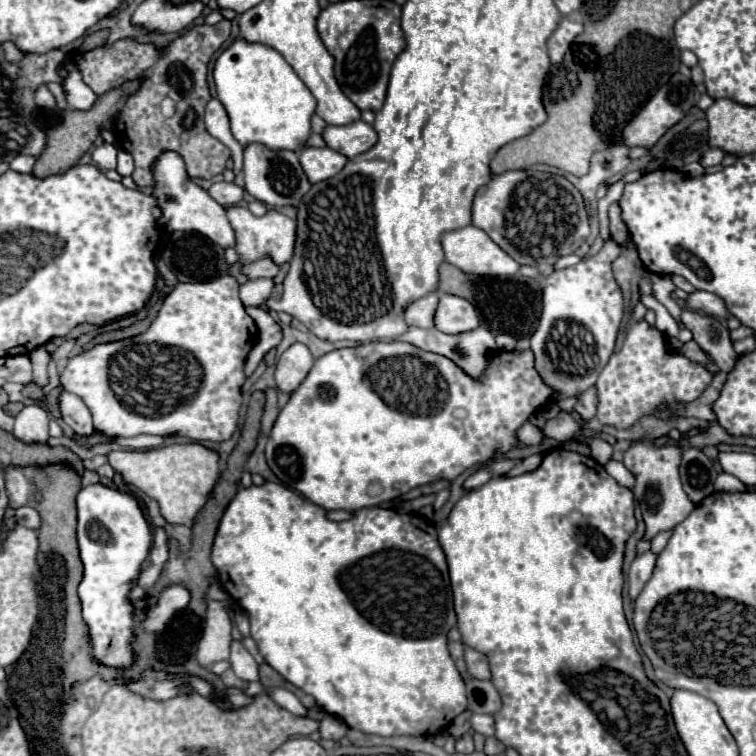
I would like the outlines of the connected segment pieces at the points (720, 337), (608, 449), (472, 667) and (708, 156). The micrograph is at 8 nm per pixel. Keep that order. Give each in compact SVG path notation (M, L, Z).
M682 310L682 324L692 332L698 346L714 358L716 366L722 372L732 370L732 366L738 360L738 354L732 348L728 328L720 320L712 316L696 314L692 310Z
M598 438L590 442L590 450L592 450L592 458L598 460L600 464L606 464L612 456L612 446L604 440L598 440Z
M466 648L464 660L466 660L468 672L470 672L474 678L480 678L480 680L490 680L490 678L492 678L492 674L490 674L490 664L488 664L486 654L482 654L482 652L474 650L474 648Z
M708 148L706 152L704 152L704 156L702 156L702 164L704 166L716 166L716 164L720 164L722 162L722 158L724 158L724 150L720 150L720 148Z

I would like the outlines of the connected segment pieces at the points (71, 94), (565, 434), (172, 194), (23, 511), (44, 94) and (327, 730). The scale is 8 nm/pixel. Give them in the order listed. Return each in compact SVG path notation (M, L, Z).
M68 56L64 58L64 64L66 64L66 70L68 70L68 76L62 82L62 86L64 86L64 92L66 92L68 106L74 108L74 110L92 108L92 104L96 102L96 94L82 82L82 76L76 70L76 64Z
M560 412L554 420L546 421L541 430L546 438L566 442L566 440L570 440L574 436L574 432L578 428L580 428L580 424L568 412Z
M164 150L160 158L152 164L152 174L154 174L154 184L152 184L152 196L156 198L156 206L160 206L160 218L156 224L164 228L166 232L200 232L212 242L220 244L222 248L234 246L234 230L226 218L226 210L210 198L210 194L194 184L186 172L184 158L176 154L174 150Z
M30 506L16 508L16 522L22 524L22 526L26 526L26 528L32 528L32 530L38 530L40 528L40 516Z
M40 86L36 90L36 104L40 108L46 108L46 110L54 110L56 108L56 100L54 100L54 96L50 94L50 90L46 86Z
M326 714L320 722L320 736L322 738L328 738L328 740L334 740L334 742L340 742L348 732L348 726L342 718L336 718L336 716L330 716Z

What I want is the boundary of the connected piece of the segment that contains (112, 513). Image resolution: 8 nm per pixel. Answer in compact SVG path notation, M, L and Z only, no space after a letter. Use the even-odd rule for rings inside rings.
M102 484L86 486L78 492L78 548L84 564L84 576L78 584L78 596L82 602L82 620L88 626L88 638L92 642L92 656L96 662L110 668L128 668L134 662L134 606L130 604L130 590L138 584L142 562L148 558L152 546L150 526L138 506L138 502L124 492L106 488Z

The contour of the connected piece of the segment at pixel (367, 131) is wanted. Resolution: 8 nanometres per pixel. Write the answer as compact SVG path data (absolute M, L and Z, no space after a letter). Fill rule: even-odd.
M356 120L344 126L326 126L322 138L328 148L344 154L346 158L354 158L356 154L370 150L376 144L378 134L370 124Z

